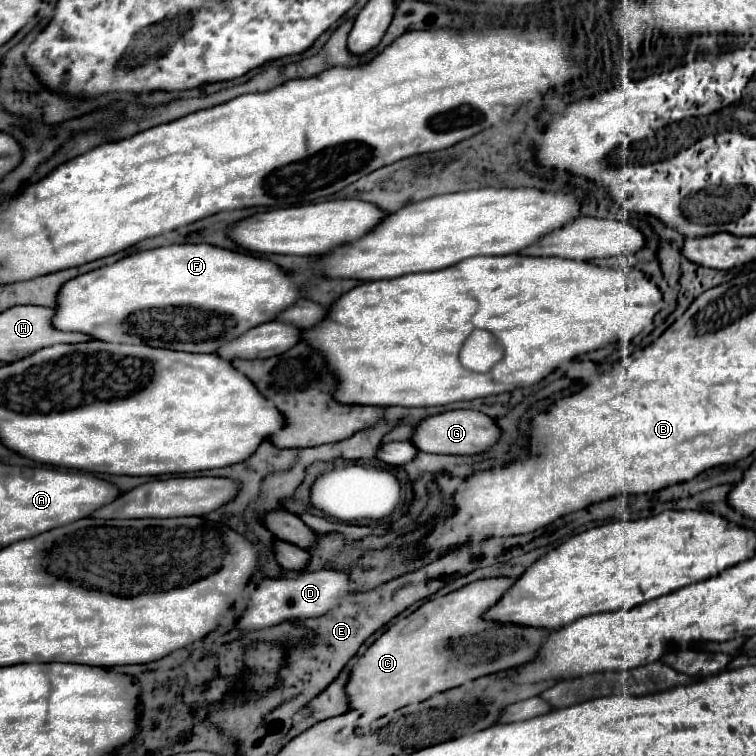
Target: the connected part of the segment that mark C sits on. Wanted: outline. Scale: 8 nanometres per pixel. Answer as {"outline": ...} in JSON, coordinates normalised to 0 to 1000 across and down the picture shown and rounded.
{"outline":[[[677,765],[624,770],[593,788],[563,796],[542,815],[519,825],[487,854],[463,889],[458,902],[463,939],[479,942],[484,955],[492,955],[532,934],[561,929],[579,915],[698,876],[728,839],[725,833],[646,823],[638,817],[638,810],[653,802],[677,770]]]}

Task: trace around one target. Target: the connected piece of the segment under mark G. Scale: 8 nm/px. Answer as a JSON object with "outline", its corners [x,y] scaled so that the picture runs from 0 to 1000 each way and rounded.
{"outline":[[[593,542],[561,553],[548,566],[542,585],[553,590],[556,598],[569,598],[569,601],[630,601],[656,587],[659,577],[661,577],[661,566],[643,548],[630,542]]]}

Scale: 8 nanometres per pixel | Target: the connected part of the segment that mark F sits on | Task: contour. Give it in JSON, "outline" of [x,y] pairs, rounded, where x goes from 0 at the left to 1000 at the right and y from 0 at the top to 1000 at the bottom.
{"outline":[[[228,323],[172,336],[146,352],[106,362],[74,389],[69,431],[79,439],[108,439],[135,452],[193,455],[204,460],[278,468],[294,452],[315,447],[325,437],[362,423],[362,415],[399,392],[399,378],[365,349],[328,336],[286,328],[278,323]]]}

